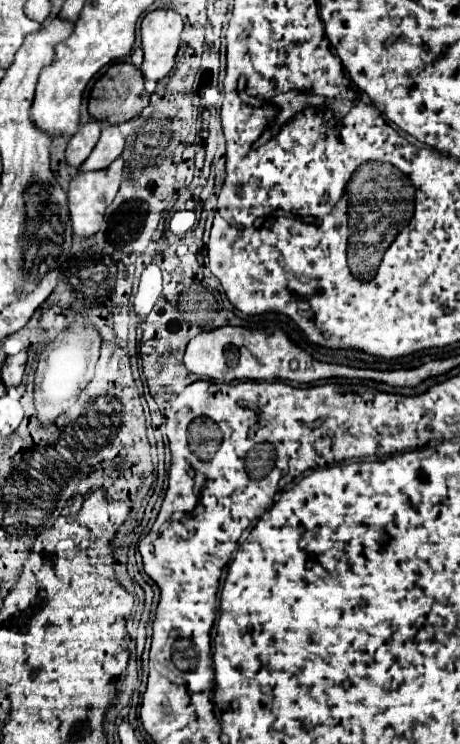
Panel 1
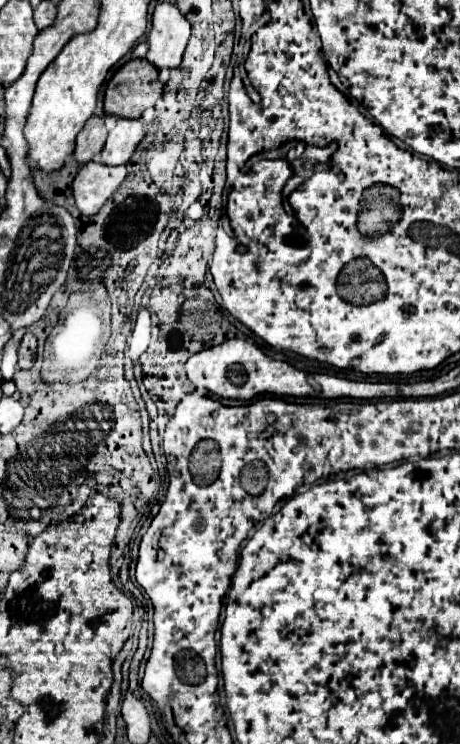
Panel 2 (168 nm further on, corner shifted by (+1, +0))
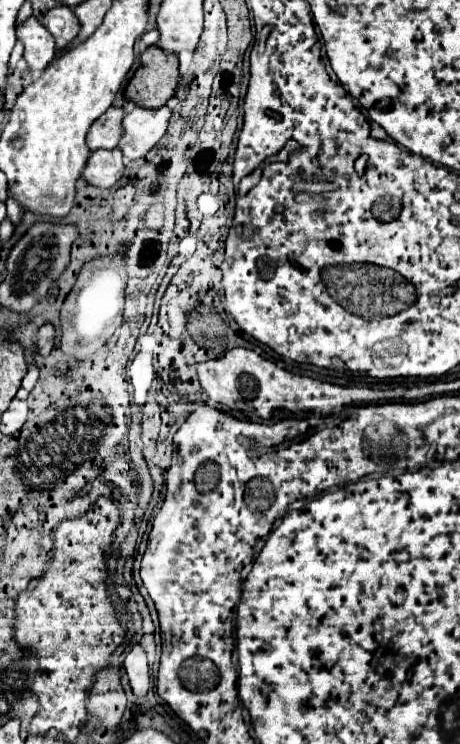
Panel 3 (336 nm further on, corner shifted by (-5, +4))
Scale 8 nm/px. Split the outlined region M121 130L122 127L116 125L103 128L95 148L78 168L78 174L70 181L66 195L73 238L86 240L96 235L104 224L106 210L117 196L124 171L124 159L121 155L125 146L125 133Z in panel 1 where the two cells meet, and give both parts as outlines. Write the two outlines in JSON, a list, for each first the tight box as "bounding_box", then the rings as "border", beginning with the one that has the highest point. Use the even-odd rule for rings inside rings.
[{"bounding_box":[78,125,125,172],"border":[[[110,125],[103,128],[99,136],[98,143],[91,151],[91,154],[78,168],[78,172],[91,172],[106,169],[114,159],[122,155],[125,146],[125,133],[121,132],[122,127]]]},{"bounding_box":[66,156,124,240],"border":[[[119,156],[106,169],[84,173],[78,172],[71,179],[69,191],[66,195],[73,238],[86,240],[100,231],[102,224],[104,224],[106,210],[112,201],[115,200],[115,196],[117,196],[117,192],[120,189],[123,171],[124,159]]]}]

